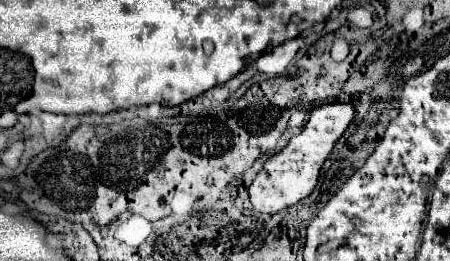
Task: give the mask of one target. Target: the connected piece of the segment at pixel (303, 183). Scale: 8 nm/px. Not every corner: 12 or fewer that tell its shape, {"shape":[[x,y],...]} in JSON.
{"shape":[[351,103],[311,111],[251,183],[255,211],[305,199],[355,117]]}

